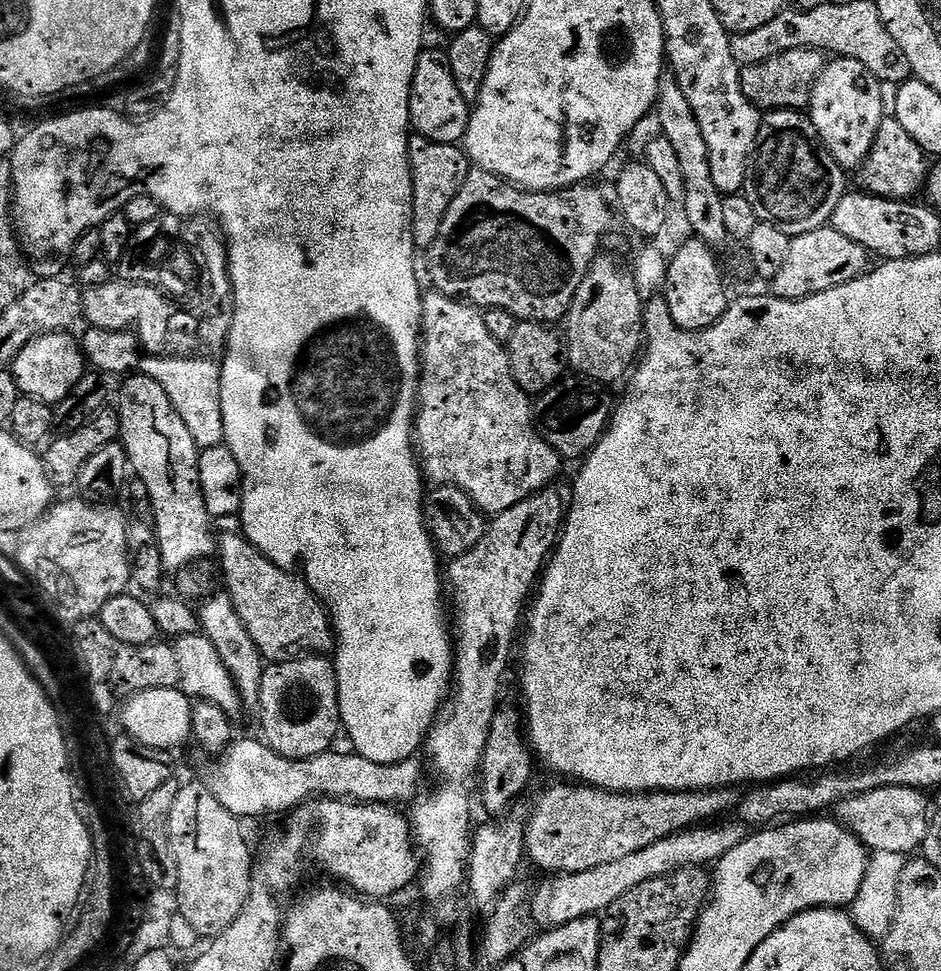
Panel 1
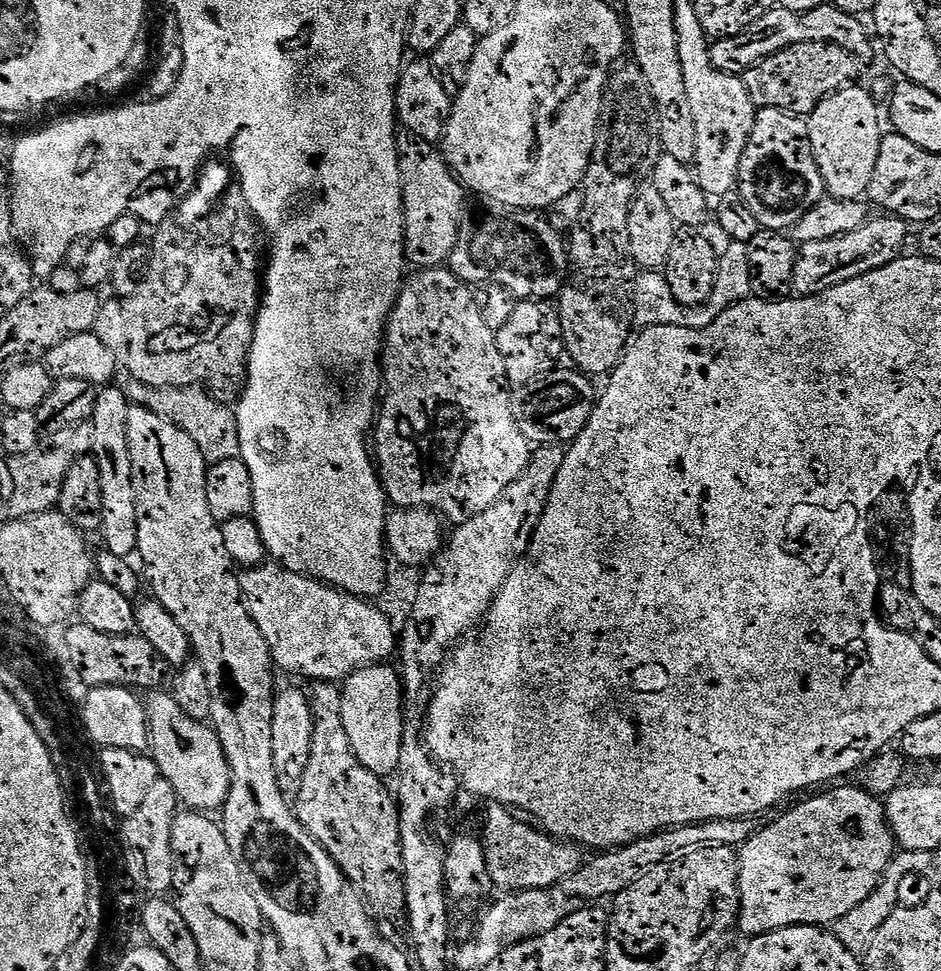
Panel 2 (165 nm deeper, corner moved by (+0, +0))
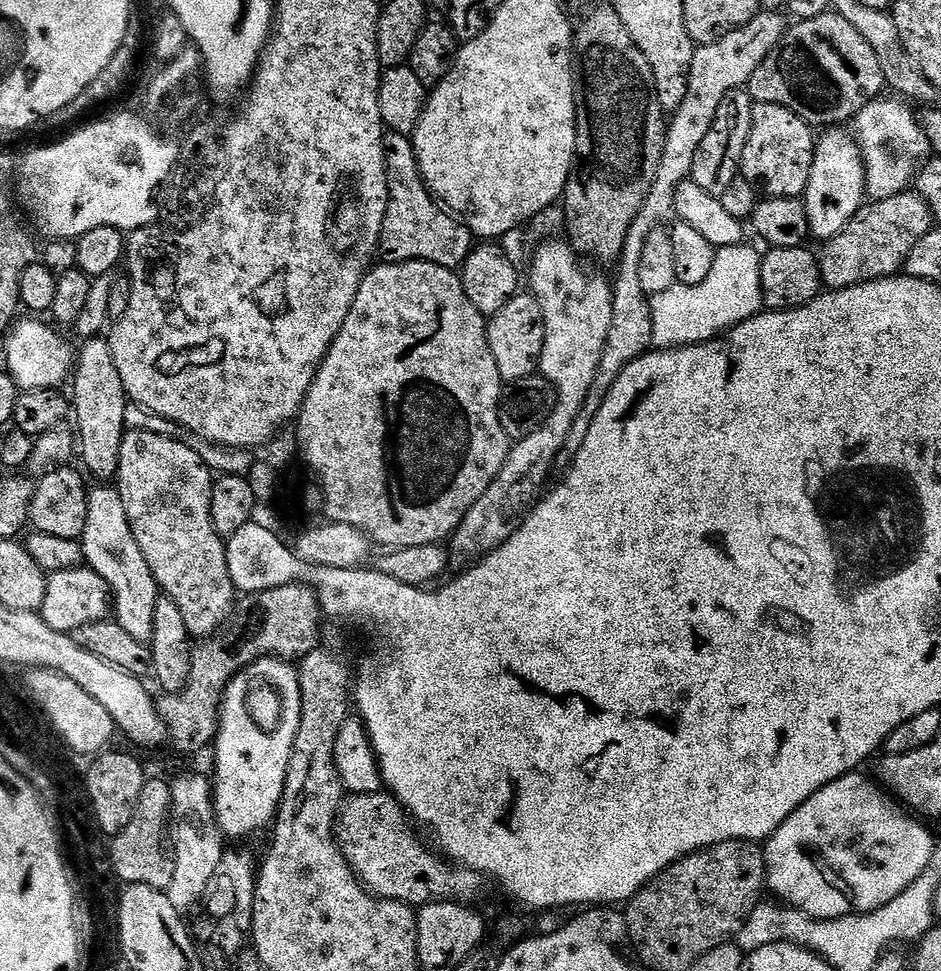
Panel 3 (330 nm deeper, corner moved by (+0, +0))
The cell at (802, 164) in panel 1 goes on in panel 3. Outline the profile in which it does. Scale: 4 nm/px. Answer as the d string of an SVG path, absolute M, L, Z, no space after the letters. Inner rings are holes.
M756 104L752 110L752 129L742 154L740 170L743 179L764 191L769 197L803 197L810 182L810 170L816 153L812 128L798 112L777 104Z

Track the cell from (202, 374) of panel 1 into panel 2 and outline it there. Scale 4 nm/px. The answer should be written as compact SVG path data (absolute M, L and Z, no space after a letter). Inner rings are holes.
M125 375L122 387L125 396L135 407L145 408L158 414L164 420L169 420L182 434L190 434L194 446L202 450L204 459L209 465L227 460L235 460L240 454L238 442L238 426L236 413L225 401L215 400L206 388L193 386L191 388L156 388L152 384L138 382L138 378Z

